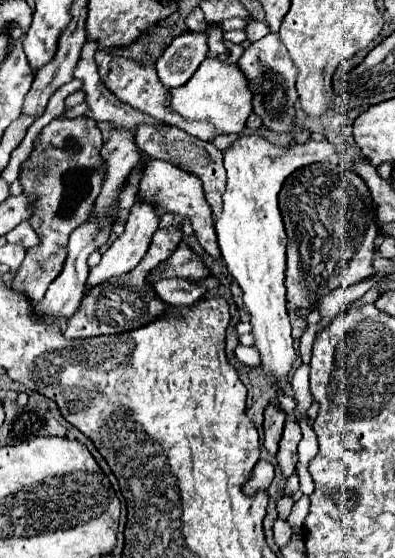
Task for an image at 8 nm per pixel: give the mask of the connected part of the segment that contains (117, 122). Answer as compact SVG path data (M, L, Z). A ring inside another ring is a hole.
M85 42L79 64L75 68L75 78L83 80L81 90L85 90L85 94L87 94L87 104L89 104L87 116L97 122L105 122L115 128L121 128L121 130L139 128L141 124L169 126L167 122L161 122L157 118L149 118L149 114L141 114L141 110L121 102L117 96L113 96L105 88L105 84L99 78L97 64L93 60L93 54L97 48L99 46L95 42Z

